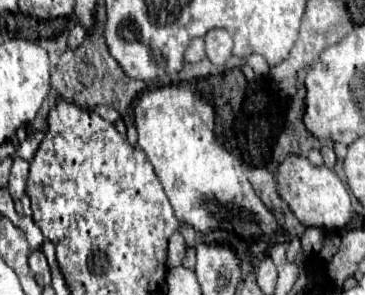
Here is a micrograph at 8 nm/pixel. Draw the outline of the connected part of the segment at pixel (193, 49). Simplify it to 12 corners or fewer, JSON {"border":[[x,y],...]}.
{"border":[[194,37],[184,53],[186,63],[206,57],[204,37]]}

